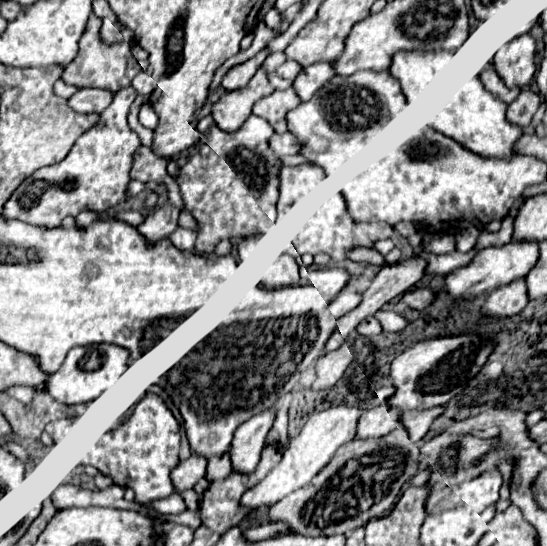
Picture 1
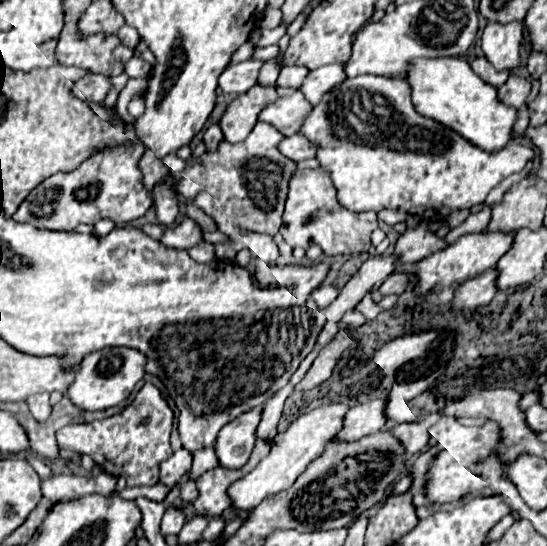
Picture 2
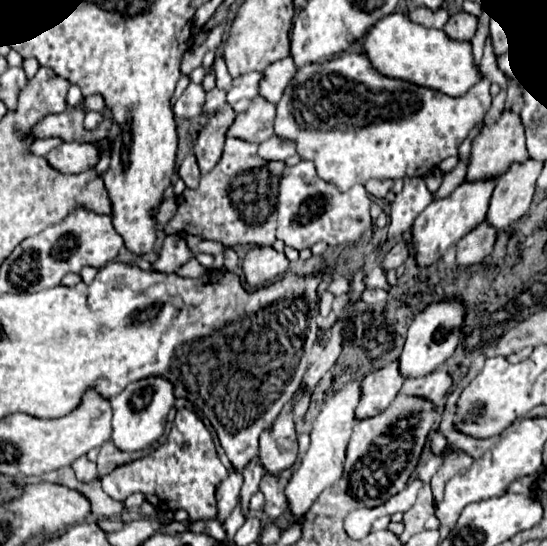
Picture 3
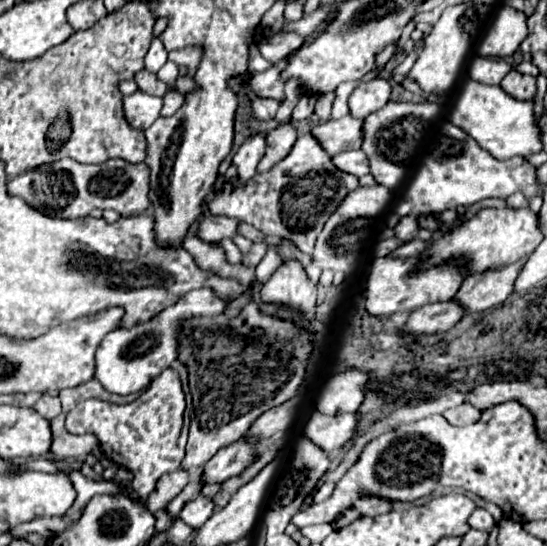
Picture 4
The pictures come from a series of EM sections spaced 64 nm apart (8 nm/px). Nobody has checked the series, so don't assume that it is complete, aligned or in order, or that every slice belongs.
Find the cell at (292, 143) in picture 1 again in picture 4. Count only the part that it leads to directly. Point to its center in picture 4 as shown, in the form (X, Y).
(354, 162)

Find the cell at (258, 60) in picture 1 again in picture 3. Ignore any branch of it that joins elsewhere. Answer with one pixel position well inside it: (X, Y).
(190, 106)

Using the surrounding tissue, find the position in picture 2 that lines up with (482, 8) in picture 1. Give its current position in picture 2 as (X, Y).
(488, 17)

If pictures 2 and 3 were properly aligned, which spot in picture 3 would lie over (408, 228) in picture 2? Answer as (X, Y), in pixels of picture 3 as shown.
(399, 193)

